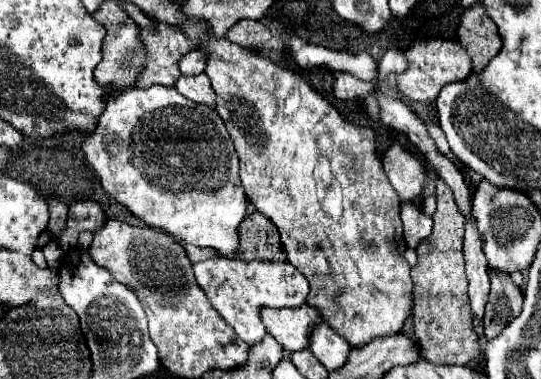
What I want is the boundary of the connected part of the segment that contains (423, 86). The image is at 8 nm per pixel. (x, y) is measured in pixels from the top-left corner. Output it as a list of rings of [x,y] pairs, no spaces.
[[[419,37],[407,51],[405,51],[405,59],[409,63],[409,67],[397,75],[397,89],[401,91],[401,95],[409,101],[415,103],[425,103],[429,105],[433,117],[437,117],[437,95],[439,91],[453,81],[461,81],[471,73],[471,57],[467,53],[467,49],[463,49],[461,43],[453,41],[453,39],[425,39]]]

